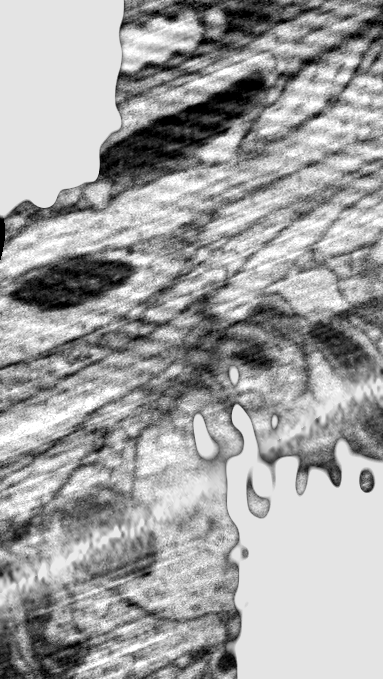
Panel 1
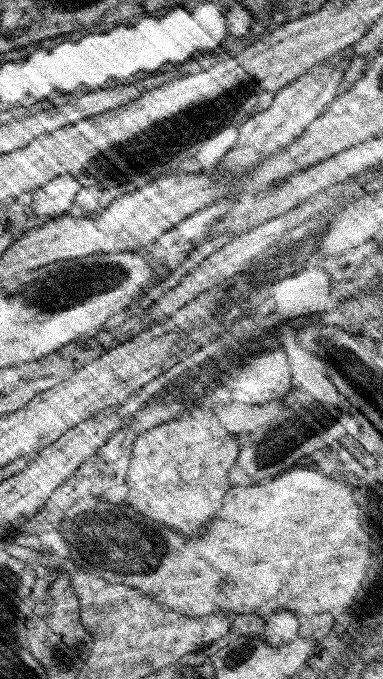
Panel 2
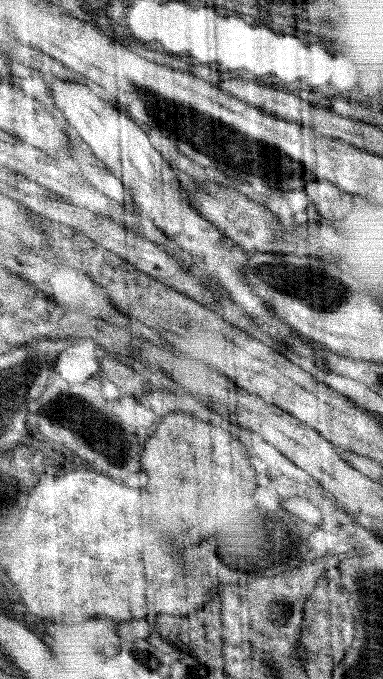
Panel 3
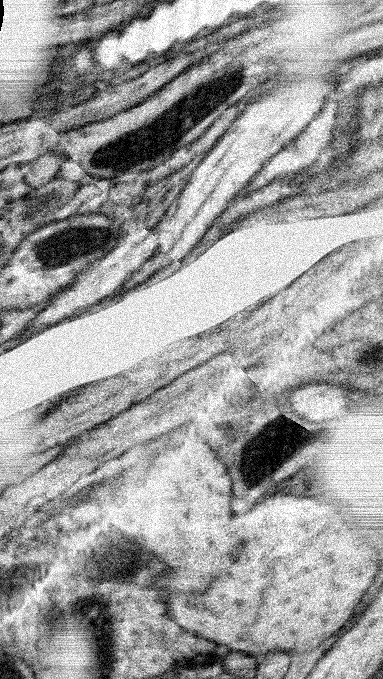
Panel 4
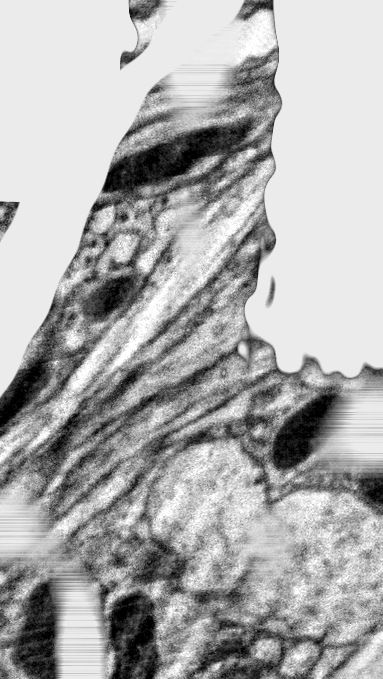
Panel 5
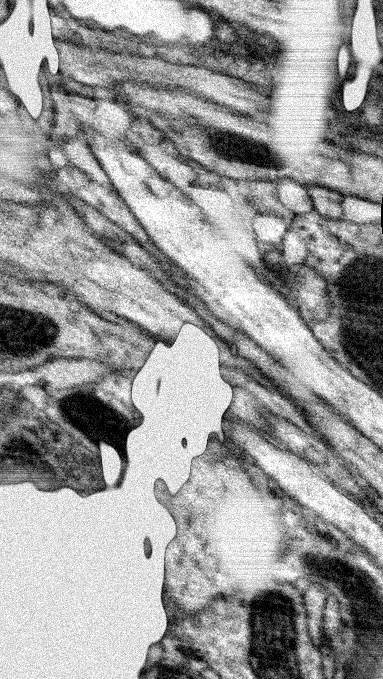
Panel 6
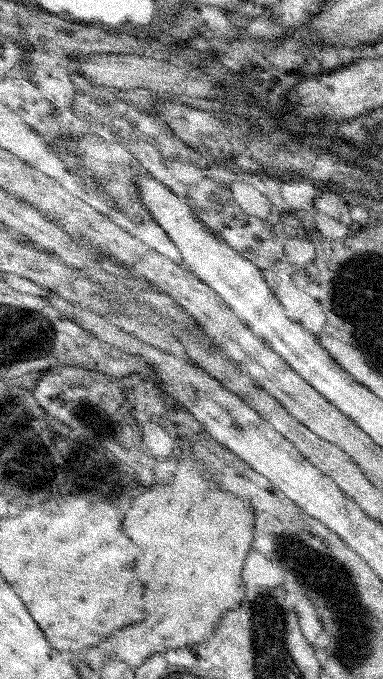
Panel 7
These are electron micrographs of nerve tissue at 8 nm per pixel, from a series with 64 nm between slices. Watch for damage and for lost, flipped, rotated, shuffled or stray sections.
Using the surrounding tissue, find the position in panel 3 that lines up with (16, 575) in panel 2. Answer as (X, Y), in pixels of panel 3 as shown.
(366, 575)

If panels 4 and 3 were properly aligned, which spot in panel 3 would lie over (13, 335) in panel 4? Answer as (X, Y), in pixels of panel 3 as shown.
(356, 381)

